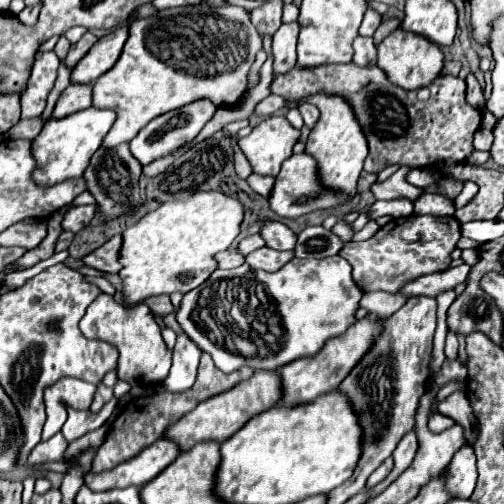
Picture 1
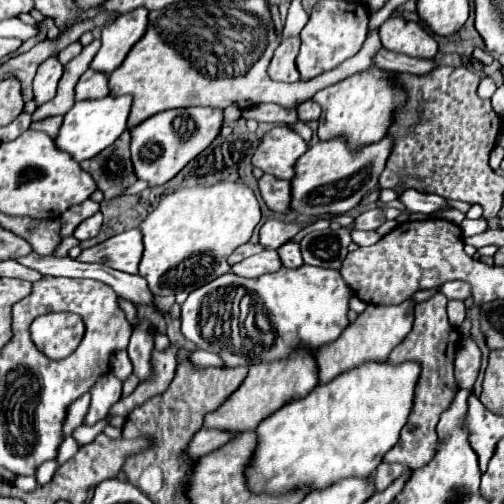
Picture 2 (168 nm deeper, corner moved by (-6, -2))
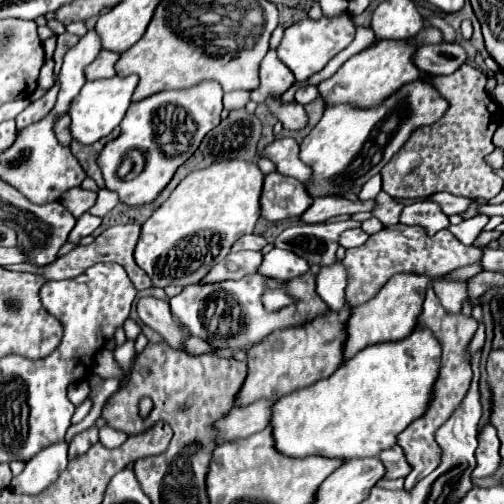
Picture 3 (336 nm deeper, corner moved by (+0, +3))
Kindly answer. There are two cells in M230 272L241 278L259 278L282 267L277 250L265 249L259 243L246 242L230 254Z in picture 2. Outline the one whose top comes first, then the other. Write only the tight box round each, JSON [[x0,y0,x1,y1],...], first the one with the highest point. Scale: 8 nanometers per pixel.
[[227,242,265,267],[230,249,282,279]]

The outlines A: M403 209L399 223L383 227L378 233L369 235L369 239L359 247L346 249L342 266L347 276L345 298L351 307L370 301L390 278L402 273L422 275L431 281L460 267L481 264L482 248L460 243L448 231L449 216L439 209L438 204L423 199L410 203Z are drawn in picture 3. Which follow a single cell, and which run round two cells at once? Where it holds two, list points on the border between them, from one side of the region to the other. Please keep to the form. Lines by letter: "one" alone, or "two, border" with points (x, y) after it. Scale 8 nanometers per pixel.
A: two, border (400, 222), (420, 224), (430, 233), (447, 228)

